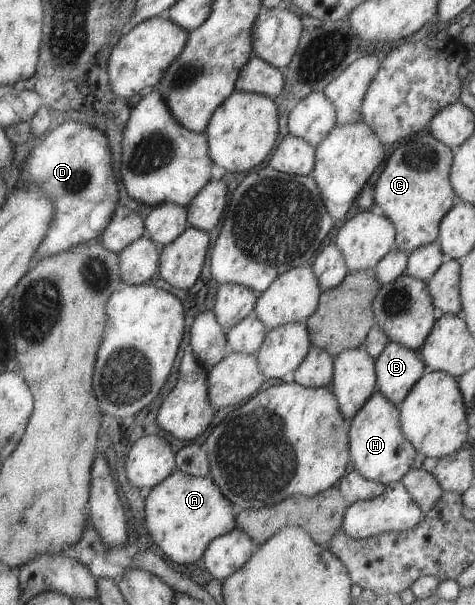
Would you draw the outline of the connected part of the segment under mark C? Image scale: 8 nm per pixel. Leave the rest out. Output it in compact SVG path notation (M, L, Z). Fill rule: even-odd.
M429 131L418 133L402 141L393 153L387 157L385 168L375 182L373 195L374 208L393 224L396 231L394 247L397 247L399 251L405 252L406 255L412 249L415 249L415 247L427 245L427 243L431 243L437 239L441 218L457 201L448 178L452 155L453 150L448 148L444 143L437 141Z

